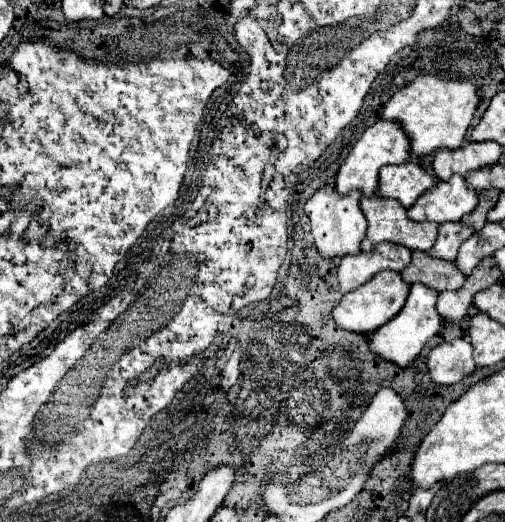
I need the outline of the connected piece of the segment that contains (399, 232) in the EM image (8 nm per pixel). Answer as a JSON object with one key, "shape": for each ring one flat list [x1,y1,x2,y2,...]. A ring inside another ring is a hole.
{"shape":[[361,198,361,210,369,222,369,230,367,236,361,244,361,250,369,252,371,248,375,248,381,242,393,242,399,246,405,246,409,250,419,250,419,252,427,252,435,238,437,238,437,226,435,222,413,222,407,218,407,210,397,202,397,200,387,200,387,198]]}

